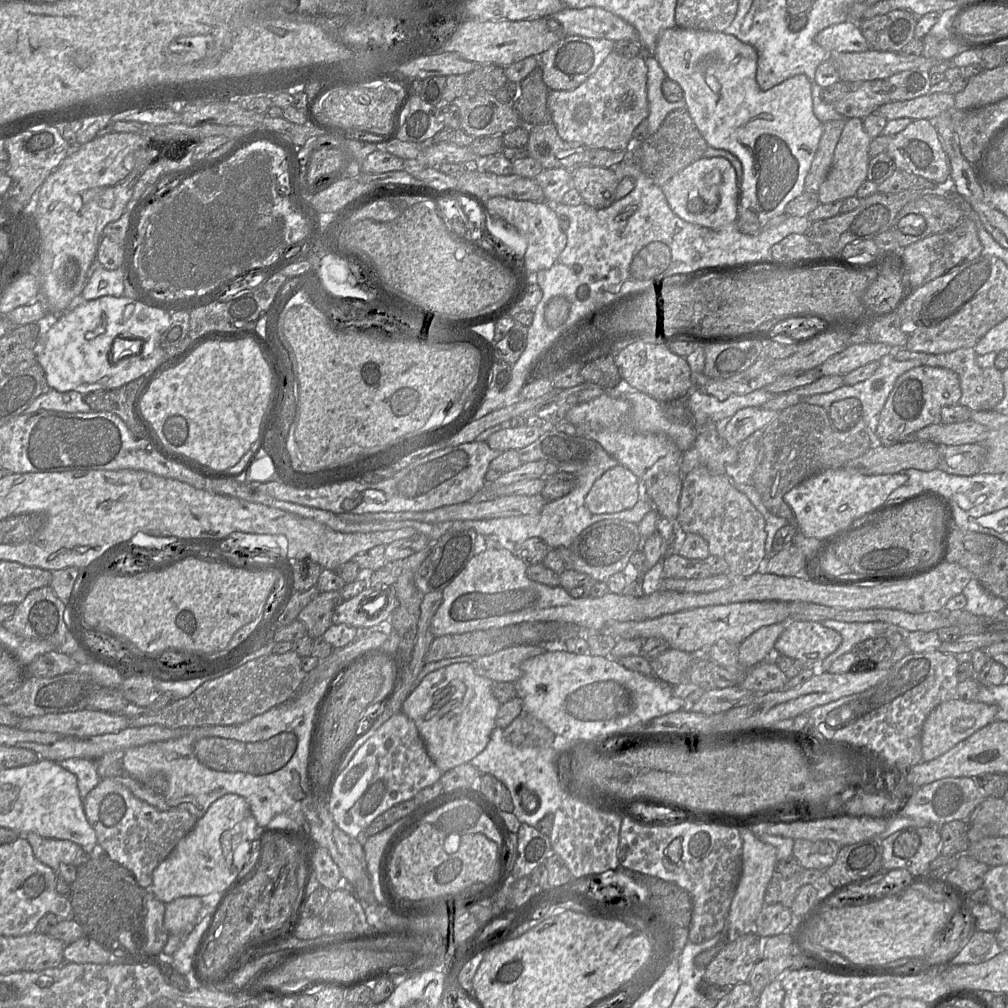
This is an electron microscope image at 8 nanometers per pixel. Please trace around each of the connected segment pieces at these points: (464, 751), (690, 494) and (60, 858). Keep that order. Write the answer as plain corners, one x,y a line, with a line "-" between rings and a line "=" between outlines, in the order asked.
473,661
454,663
427,674
419,683
419,685
408,695
408,697
403,702
402,711
405,713
407,717
409,717
414,722
430,758
442,773
458,765
470,762
475,756
477,756
480,752
482,752
487,746
491,733
493,729
496,727
496,715
500,708
499,701
496,699
496,697
492,693
492,683
493,683
492,680
476,672
473,665
=
698,466
683,476
677,528
702,536
708,543
710,555
719,556
727,562
726,574
745,578
759,570
765,556
765,527
762,514
726,475
=
34,832
25,834
33,854
43,864
58,873
61,863
72,864
80,845
64,839
45,838

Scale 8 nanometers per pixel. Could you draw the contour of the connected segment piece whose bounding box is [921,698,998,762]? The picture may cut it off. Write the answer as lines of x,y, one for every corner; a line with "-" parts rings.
957,698
940,703
930,712
923,724
921,762
939,757
977,730
993,722
997,712
997,706
979,701
965,701

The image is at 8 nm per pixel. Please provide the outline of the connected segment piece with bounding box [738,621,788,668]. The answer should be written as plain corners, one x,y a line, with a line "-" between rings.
786,622
762,627
739,644
738,662
740,666
751,668
765,660
775,643
785,630

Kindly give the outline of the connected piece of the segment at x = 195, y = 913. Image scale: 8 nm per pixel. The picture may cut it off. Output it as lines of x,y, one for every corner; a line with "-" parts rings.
187,896
166,904
164,928
174,936
186,937
200,920
202,899
198,896

